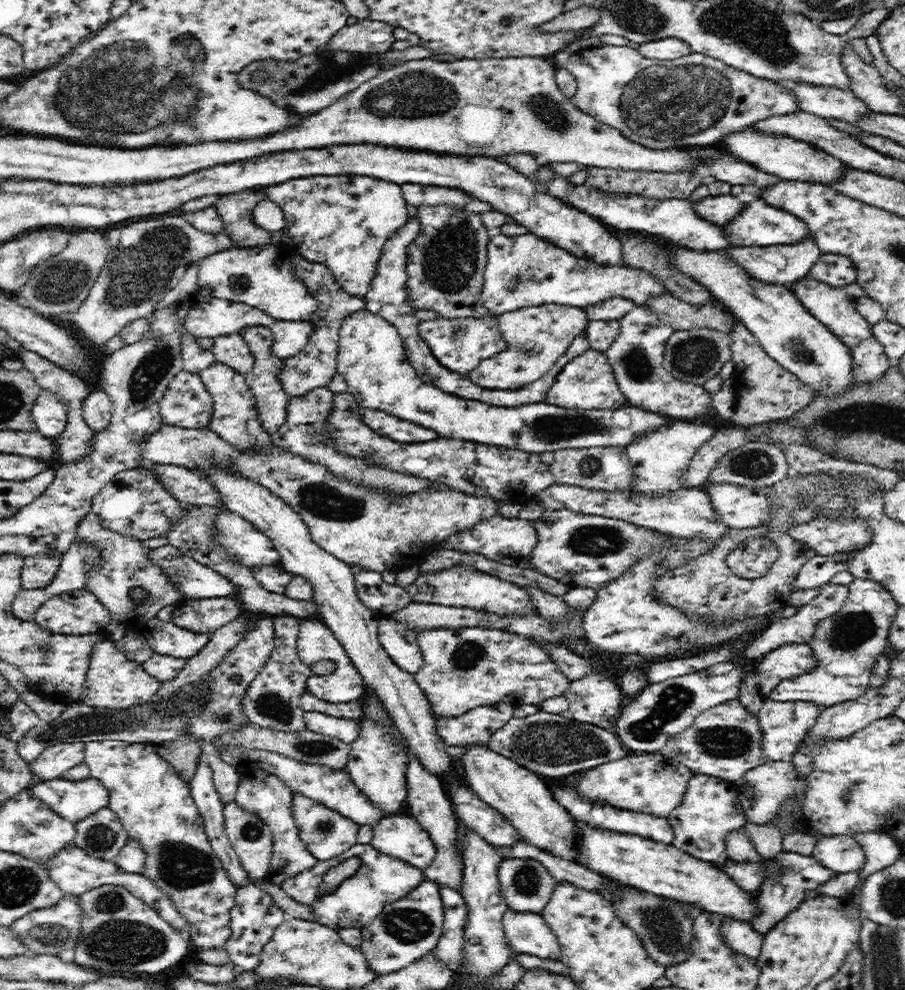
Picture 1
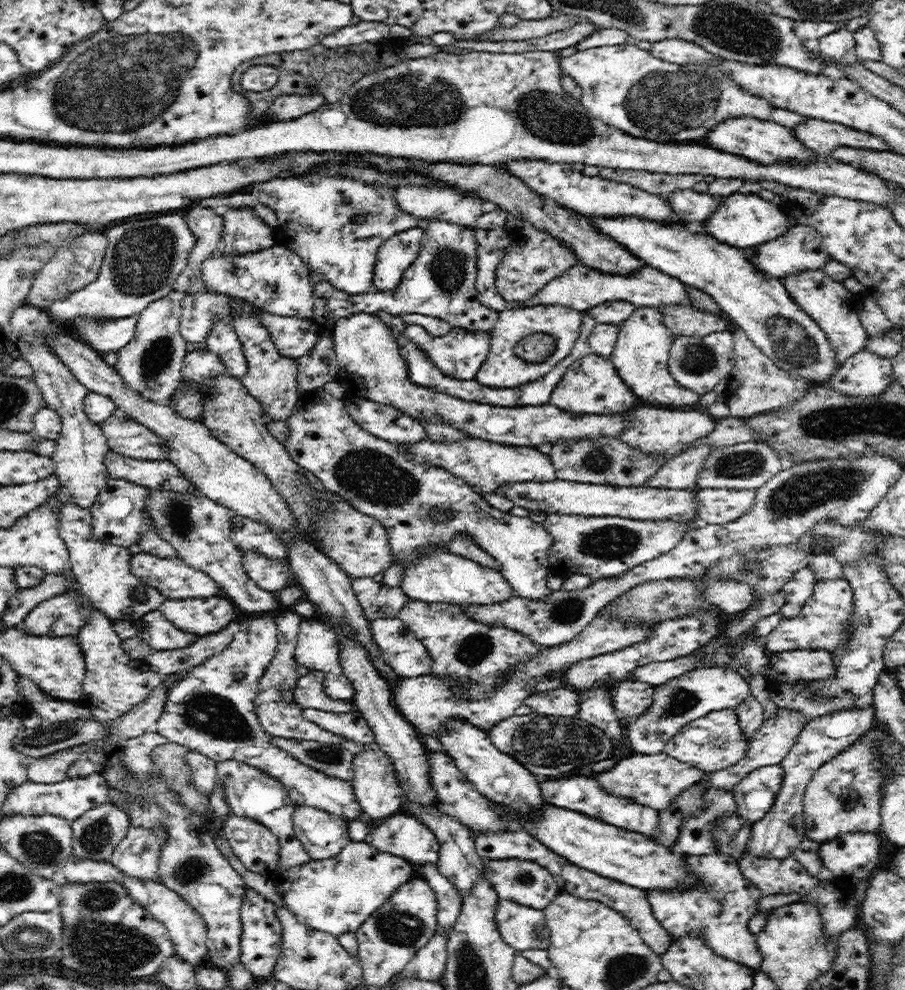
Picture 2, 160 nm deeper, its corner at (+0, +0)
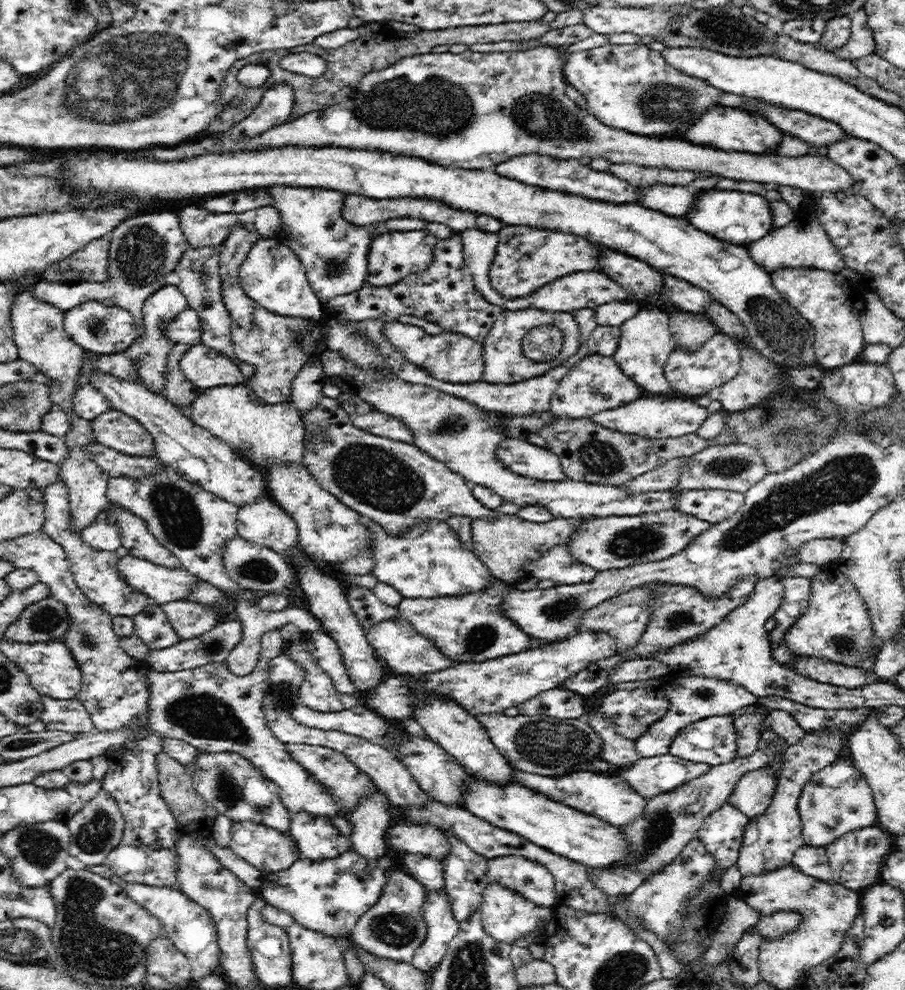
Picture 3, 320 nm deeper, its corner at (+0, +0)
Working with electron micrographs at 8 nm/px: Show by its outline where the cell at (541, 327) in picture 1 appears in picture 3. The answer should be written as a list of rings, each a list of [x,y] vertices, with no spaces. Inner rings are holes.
[[[503,309],[494,323],[491,333],[482,342],[484,349],[484,381],[492,384],[509,385],[542,376],[576,354],[576,351],[580,348],[581,340],[576,317],[566,310]]]

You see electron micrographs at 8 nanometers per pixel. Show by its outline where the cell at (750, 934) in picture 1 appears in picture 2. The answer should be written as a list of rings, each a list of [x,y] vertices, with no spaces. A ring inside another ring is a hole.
[[[727,852],[712,853],[708,856],[689,856],[689,868],[702,879],[703,889],[690,892],[660,891],[648,892],[654,916],[664,925],[671,938],[682,938],[690,932],[701,932],[709,945],[718,955],[735,959],[756,969],[763,954],[760,952],[758,935],[748,926],[750,918],[756,914],[762,889],[756,886],[743,870],[738,861]]]

